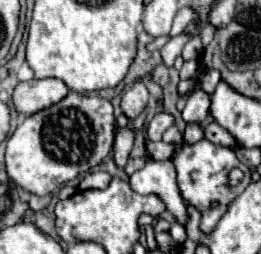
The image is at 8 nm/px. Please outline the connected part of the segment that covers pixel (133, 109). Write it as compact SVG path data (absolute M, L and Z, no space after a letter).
M136 81L130 89L126 89L126 91L122 93L120 109L122 109L122 113L132 121L132 119L136 119L136 117L144 111L146 103L148 103L148 89L144 87L142 81Z

